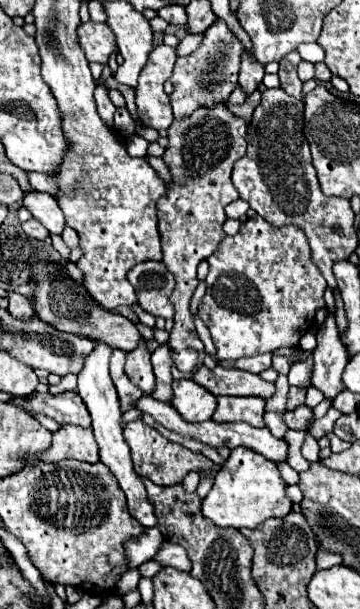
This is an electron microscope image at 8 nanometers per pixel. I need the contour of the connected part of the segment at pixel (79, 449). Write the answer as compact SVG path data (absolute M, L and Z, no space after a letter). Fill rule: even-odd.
M63 425L57 433L53 433L53 443L49 451L29 457L27 463L37 463L37 461L57 463L61 459L79 459L79 461L89 461L89 463L99 461L99 451L97 451L93 433L89 429Z

